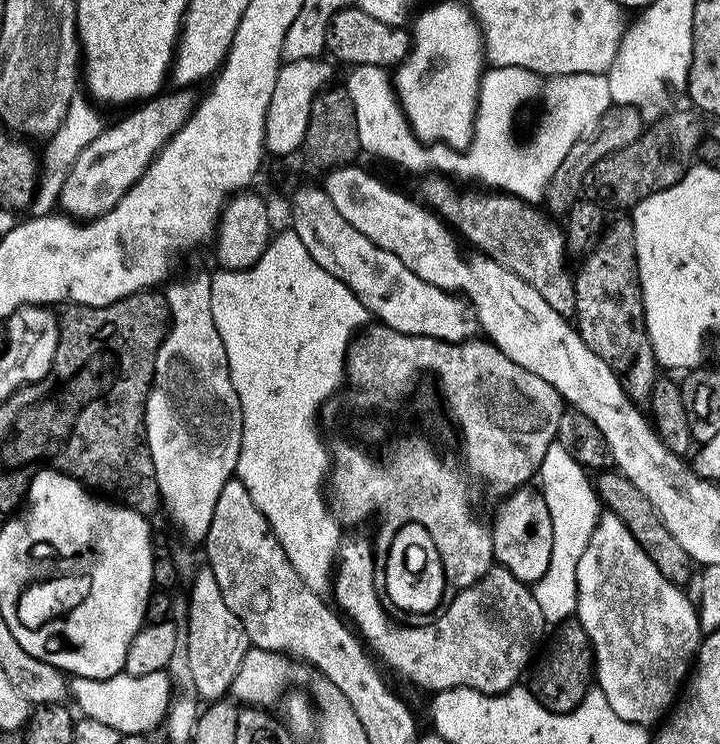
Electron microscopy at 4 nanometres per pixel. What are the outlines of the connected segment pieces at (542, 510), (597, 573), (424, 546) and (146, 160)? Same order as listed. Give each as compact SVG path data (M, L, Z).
M532 486L517 488L505 495L500 502L496 521L491 521L490 524L495 563L510 570L510 574L514 574L514 578L524 584L535 585L542 574L546 574L546 566L550 566L550 550L554 546L554 526L550 522L550 510L543 495Z
M601 515L594 534L590 534L590 542L586 542L586 550L582 550L582 558L578 558L575 615L585 628L595 655L595 683L599 691L606 694L614 714L626 718L626 722L655 725L675 705L678 693L690 675L702 629L697 605L688 601L684 591L683 587L662 578L658 566L650 562L646 550L638 546L622 518Z
M404 525L394 535L394 542L386 555L385 574L383 591L386 595L380 603L384 605L384 611L401 625L415 626L431 617L445 603L442 559L438 556L429 531L423 526Z
M176 90L180 92L168 92L133 107L132 112L125 120L117 124L109 123L104 131L90 142L74 158L72 170L66 176L64 186L58 198L59 209L68 217L75 220L99 219L104 216L125 196L130 186L136 184L138 178L152 165L152 161L160 155L160 151L168 145L175 132L192 117L192 110L198 103L198 96L192 90Z

